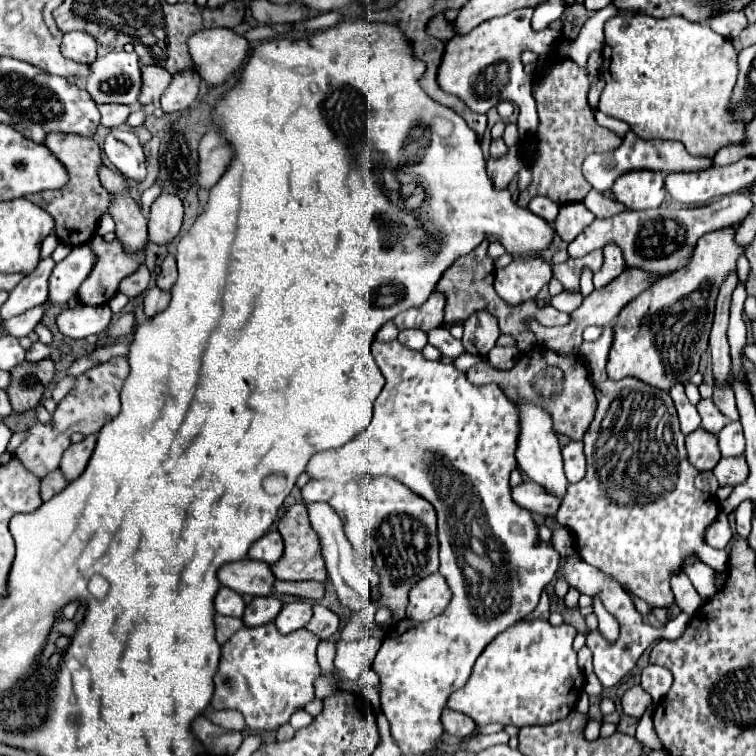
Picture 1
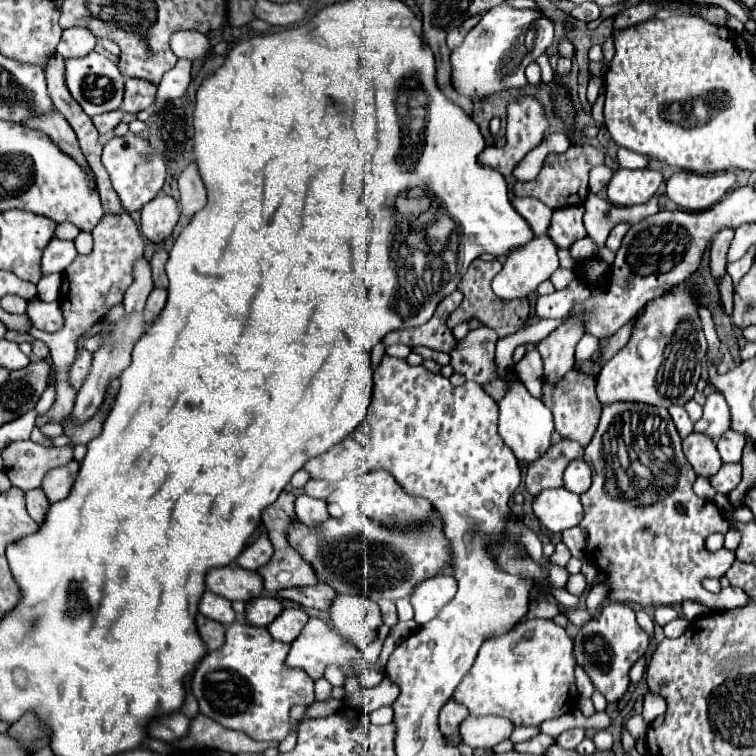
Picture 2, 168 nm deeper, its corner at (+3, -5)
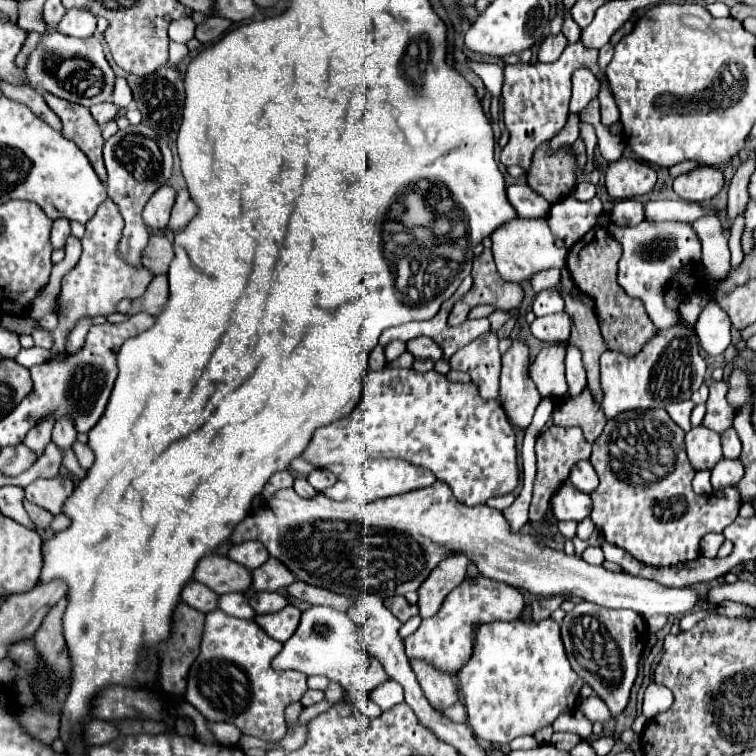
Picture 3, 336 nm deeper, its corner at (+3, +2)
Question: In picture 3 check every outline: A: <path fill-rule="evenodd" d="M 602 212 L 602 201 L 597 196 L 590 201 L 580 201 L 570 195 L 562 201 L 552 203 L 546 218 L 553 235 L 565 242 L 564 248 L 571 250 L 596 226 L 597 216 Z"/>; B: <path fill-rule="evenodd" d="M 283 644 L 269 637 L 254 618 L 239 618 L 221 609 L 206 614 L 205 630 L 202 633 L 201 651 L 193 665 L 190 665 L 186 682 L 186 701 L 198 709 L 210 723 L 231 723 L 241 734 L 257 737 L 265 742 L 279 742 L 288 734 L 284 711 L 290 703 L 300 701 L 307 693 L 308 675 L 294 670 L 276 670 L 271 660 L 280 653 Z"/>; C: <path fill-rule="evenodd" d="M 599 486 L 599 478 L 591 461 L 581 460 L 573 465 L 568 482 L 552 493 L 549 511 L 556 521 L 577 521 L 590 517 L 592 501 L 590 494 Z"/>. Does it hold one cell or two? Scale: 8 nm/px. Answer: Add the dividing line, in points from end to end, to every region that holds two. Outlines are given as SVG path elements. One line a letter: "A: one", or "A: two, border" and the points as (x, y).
A: one
B: one
C: two, border (567, 482), (574, 488), (589, 494)

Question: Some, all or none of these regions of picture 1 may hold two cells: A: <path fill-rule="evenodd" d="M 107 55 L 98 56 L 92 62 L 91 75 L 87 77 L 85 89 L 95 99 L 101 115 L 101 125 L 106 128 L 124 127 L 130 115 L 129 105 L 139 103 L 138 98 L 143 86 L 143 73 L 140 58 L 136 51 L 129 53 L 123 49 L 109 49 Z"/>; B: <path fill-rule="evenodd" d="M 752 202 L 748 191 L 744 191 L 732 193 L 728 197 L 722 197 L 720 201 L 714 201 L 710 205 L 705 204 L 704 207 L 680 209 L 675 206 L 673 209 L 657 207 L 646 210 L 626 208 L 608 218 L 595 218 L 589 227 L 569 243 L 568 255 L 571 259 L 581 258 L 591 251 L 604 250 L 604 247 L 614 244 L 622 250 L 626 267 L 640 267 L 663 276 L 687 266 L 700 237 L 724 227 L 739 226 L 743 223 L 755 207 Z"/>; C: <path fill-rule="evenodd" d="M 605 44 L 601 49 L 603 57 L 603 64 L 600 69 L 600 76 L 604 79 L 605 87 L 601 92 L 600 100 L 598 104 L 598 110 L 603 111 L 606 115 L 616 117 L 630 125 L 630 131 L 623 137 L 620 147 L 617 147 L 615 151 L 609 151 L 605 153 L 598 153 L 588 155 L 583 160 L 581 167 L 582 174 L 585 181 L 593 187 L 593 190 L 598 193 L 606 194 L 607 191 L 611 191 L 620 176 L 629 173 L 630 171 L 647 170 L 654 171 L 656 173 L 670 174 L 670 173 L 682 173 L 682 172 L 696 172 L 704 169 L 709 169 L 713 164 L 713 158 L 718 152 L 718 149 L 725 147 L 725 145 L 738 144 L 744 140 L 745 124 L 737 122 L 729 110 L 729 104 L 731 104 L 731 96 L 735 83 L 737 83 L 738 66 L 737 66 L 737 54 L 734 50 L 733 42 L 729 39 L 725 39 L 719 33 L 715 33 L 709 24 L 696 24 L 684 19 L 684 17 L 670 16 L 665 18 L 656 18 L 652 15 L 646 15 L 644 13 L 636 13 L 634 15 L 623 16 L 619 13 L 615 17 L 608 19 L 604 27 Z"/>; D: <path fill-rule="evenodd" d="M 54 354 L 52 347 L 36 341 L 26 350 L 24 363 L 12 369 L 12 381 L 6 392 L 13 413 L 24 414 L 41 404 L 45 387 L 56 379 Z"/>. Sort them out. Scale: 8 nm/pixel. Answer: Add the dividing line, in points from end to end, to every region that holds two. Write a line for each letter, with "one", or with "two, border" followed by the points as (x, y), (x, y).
A: two, border (98, 104), (101, 102), (112, 102), (128, 106)
B: one
C: two, border (630, 130), (633, 130), (644, 139), (678, 140), (690, 153), (712, 158)
D: two, border (51, 357), (43, 358), (36, 362), (25, 361)

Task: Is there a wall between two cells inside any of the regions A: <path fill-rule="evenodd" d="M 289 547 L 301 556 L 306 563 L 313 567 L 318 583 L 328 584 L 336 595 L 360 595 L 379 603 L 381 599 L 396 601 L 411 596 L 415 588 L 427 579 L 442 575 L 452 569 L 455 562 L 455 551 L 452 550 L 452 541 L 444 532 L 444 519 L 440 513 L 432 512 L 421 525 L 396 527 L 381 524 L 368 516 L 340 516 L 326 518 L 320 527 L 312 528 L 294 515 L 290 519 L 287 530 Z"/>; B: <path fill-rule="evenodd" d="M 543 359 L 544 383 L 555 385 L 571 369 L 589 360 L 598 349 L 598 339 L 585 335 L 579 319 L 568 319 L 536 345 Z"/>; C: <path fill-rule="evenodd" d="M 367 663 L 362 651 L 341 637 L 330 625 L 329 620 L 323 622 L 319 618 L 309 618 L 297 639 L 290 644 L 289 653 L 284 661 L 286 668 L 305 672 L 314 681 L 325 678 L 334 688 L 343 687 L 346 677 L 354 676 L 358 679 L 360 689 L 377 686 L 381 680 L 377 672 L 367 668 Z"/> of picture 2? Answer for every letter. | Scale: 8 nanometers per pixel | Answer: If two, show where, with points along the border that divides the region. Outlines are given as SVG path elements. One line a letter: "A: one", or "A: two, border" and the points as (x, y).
A: one
B: two, border (584, 334), (575, 344), (573, 354), (573, 364), (575, 366)
C: two, border (346, 676), (335, 666), (329, 666), (324, 671), (324, 677)

